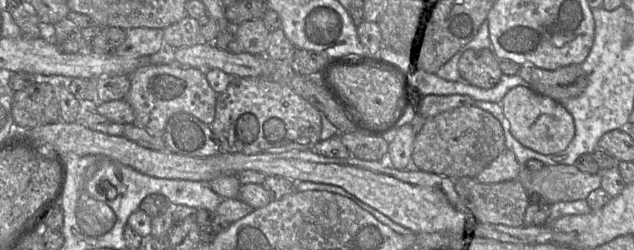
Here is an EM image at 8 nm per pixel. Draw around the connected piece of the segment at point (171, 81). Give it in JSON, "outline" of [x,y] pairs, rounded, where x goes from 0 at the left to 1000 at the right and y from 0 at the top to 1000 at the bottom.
{"outline":[[[235,256],[213,280],[203,312],[207,352],[197,396],[211,440],[210,496],[237,540],[257,548],[265,480],[284,448],[298,452],[330,504],[334,496],[342,372],[328,332],[322,280],[281,256]]]}

